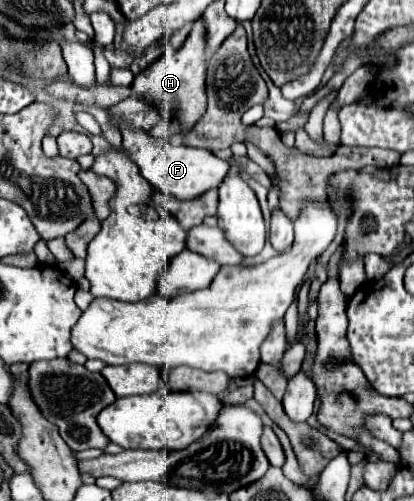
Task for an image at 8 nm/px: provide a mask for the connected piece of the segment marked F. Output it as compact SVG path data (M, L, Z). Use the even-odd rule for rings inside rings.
M121 130L123 148L131 162L137 164L141 176L163 194L173 194L179 200L195 200L211 188L219 188L229 172L229 164L203 148L189 148L181 144L171 144L163 138L153 138L151 134L141 134L135 130Z

